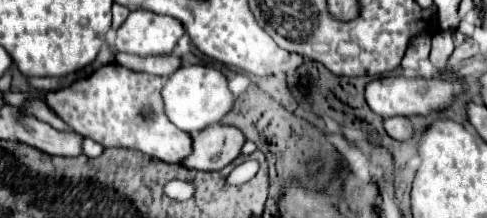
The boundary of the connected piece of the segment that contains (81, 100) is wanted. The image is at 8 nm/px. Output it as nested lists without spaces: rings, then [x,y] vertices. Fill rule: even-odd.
[[[107,63],[65,89],[49,91],[45,95],[45,103],[73,131],[101,143],[103,147],[137,149],[165,163],[181,163],[181,159],[189,157],[193,137],[169,123],[161,99],[163,85],[165,77],[129,71],[119,63]]]

